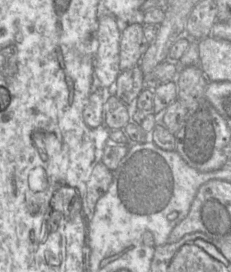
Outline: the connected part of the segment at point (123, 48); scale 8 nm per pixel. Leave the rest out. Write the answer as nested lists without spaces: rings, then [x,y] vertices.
[[[140,23],[122,25],[119,62],[121,72],[139,65],[149,45],[144,37],[143,25]]]

